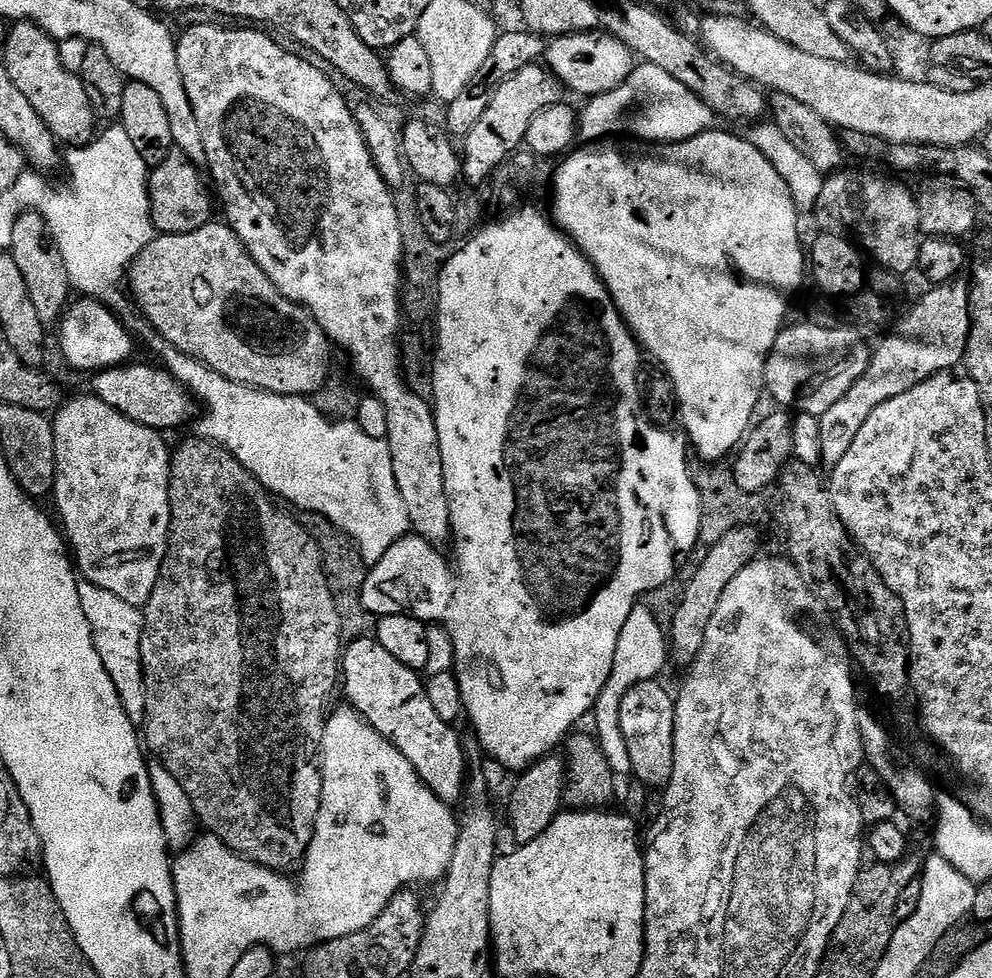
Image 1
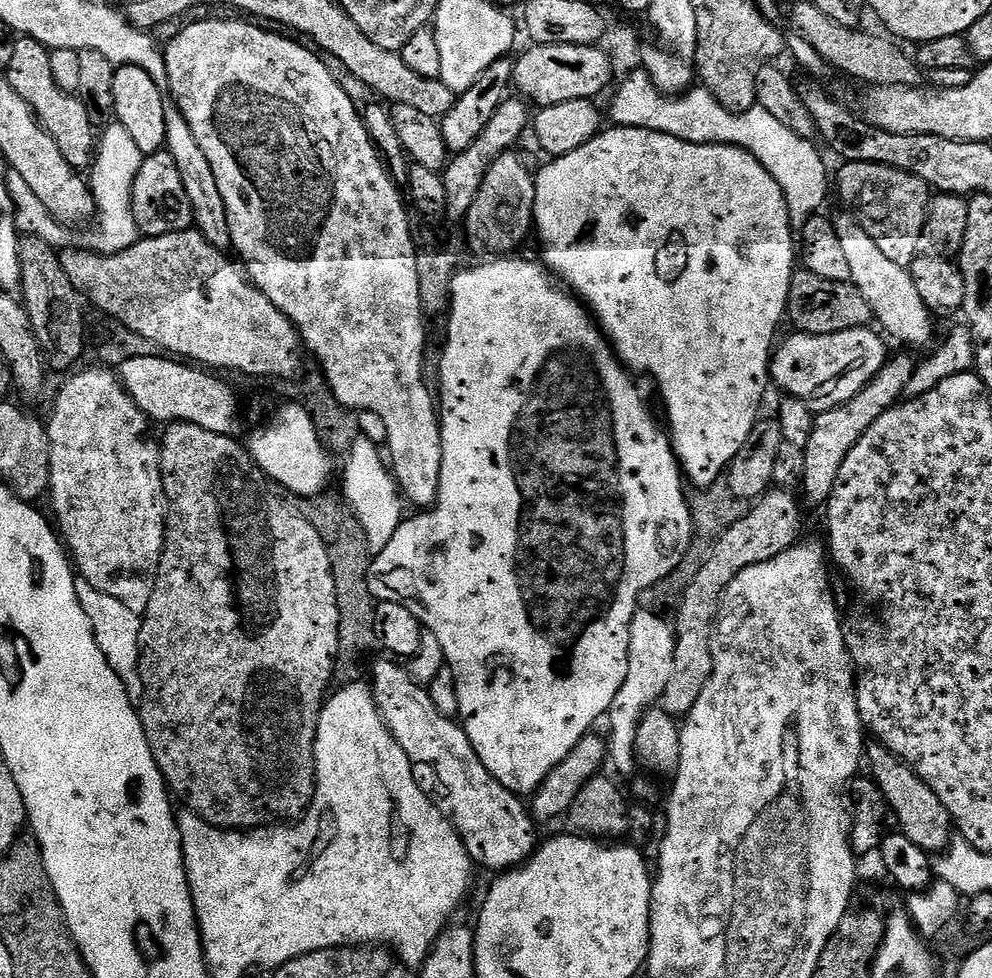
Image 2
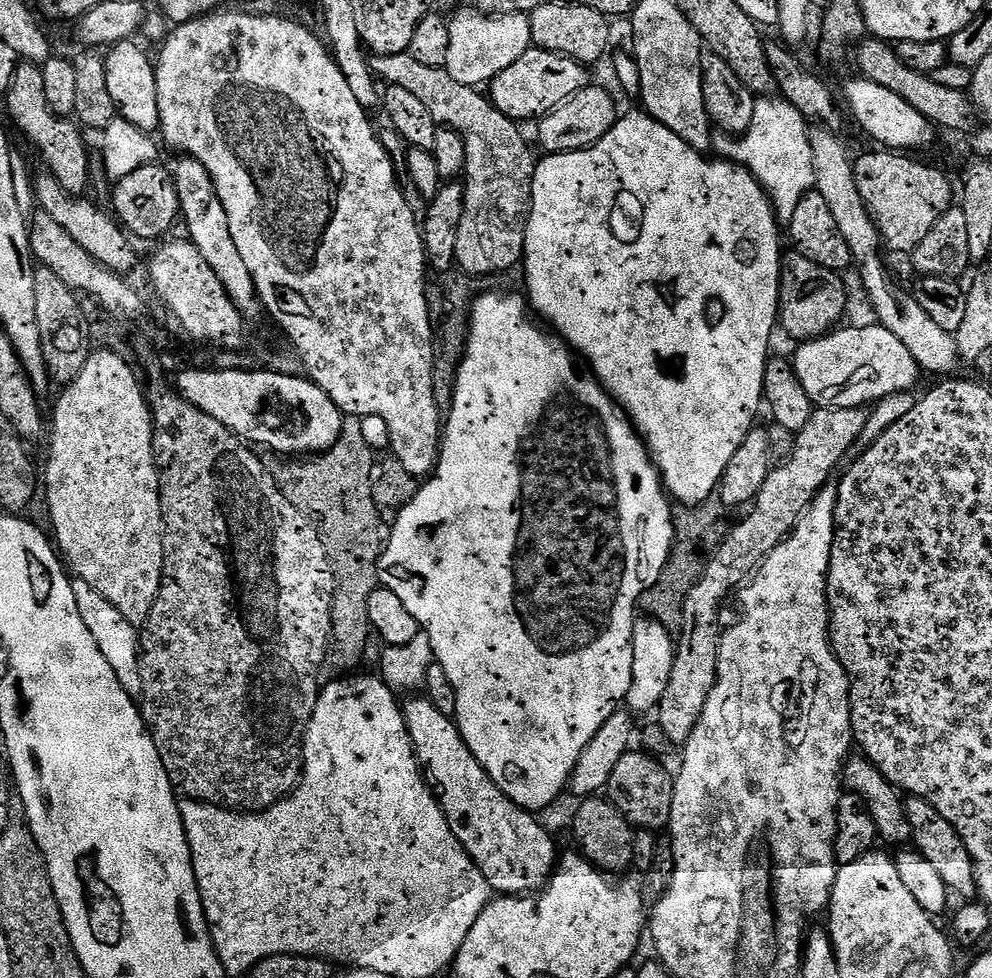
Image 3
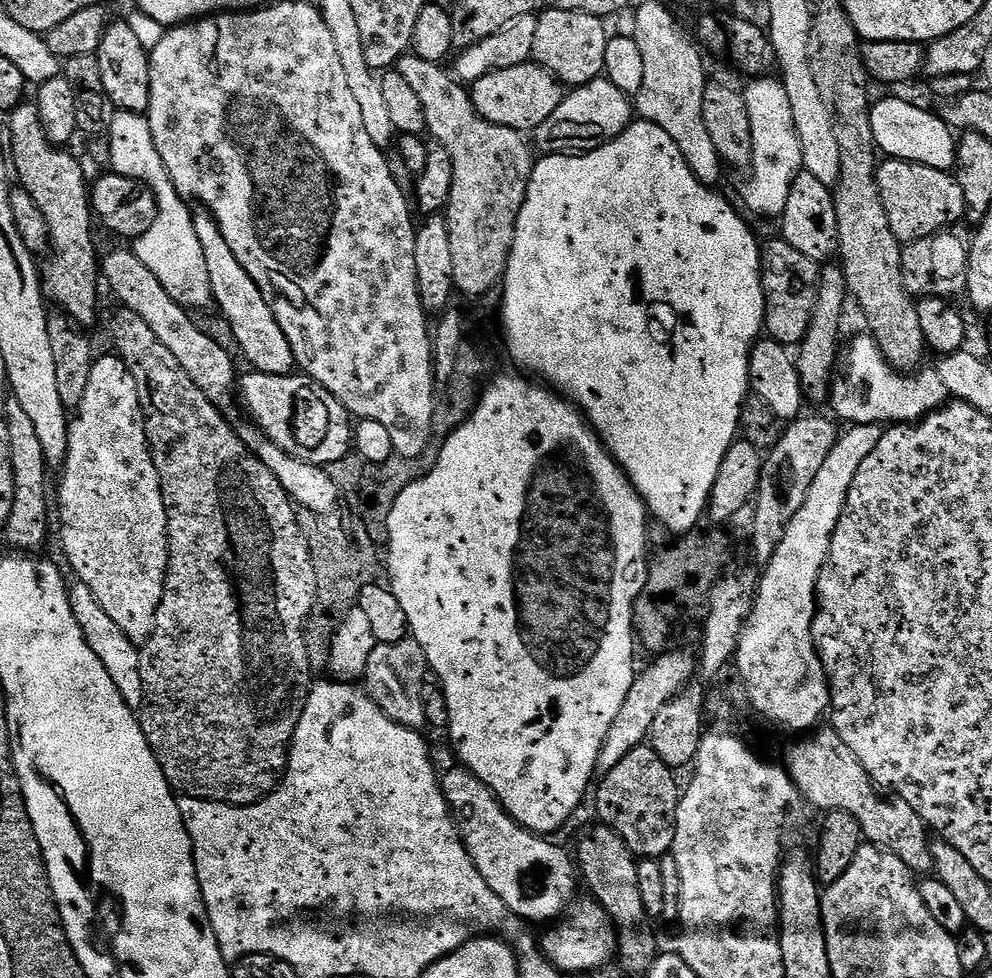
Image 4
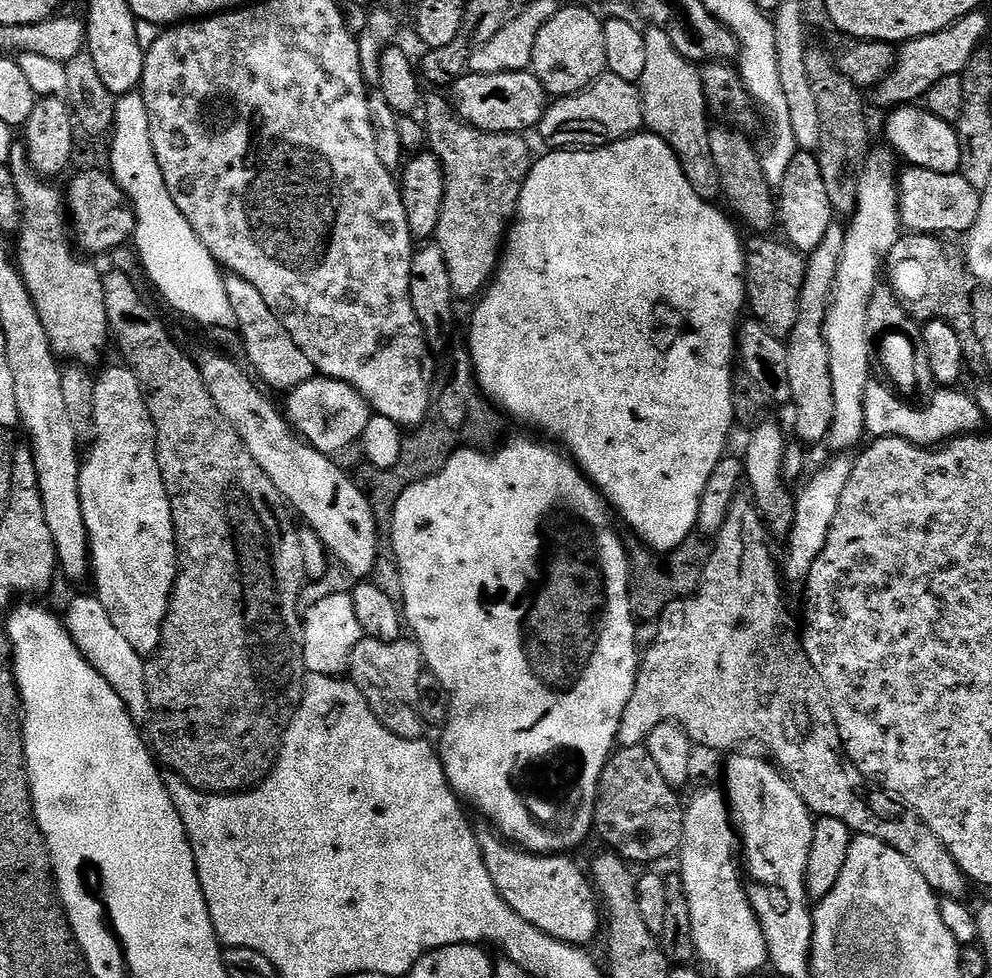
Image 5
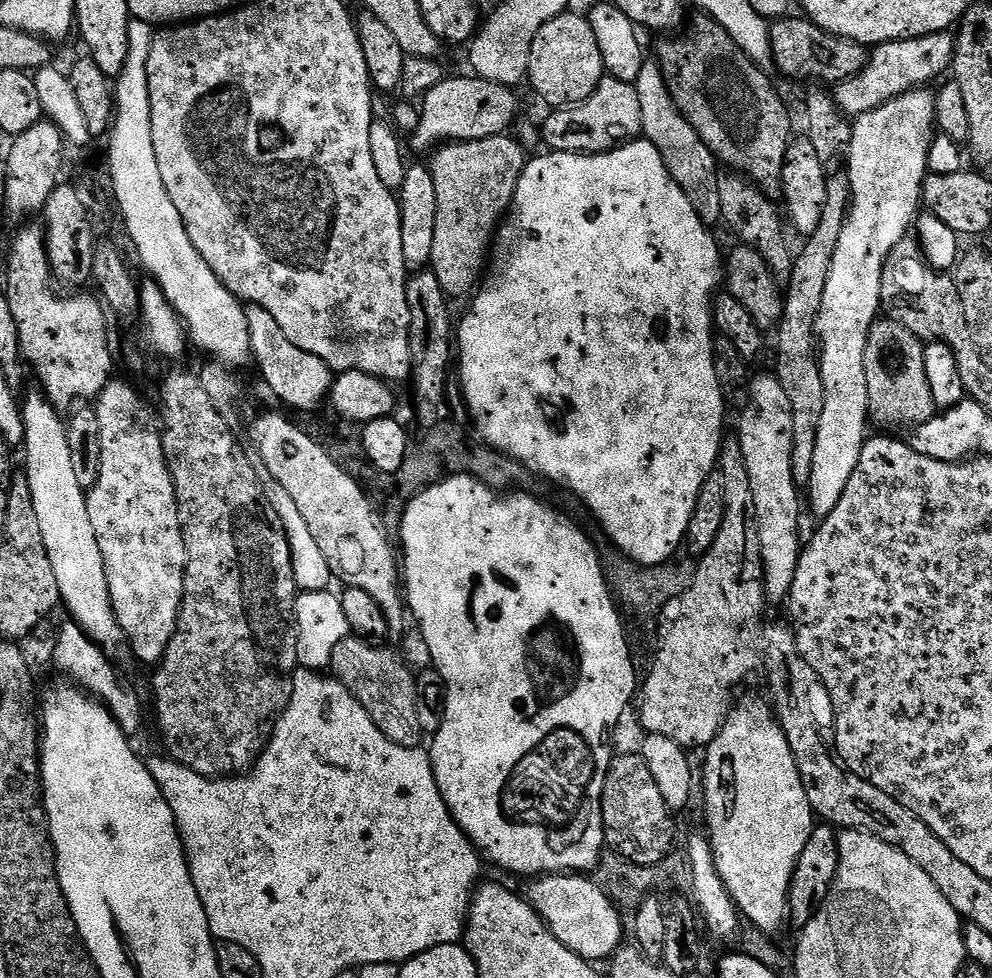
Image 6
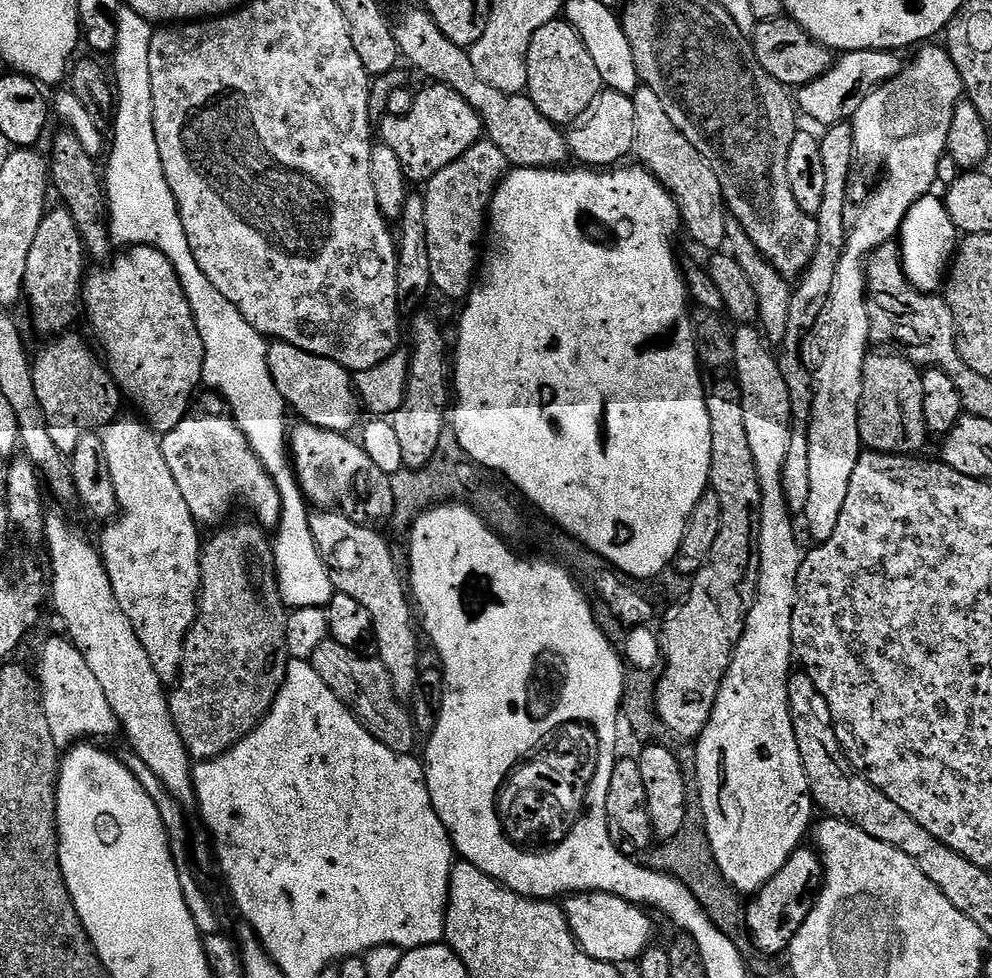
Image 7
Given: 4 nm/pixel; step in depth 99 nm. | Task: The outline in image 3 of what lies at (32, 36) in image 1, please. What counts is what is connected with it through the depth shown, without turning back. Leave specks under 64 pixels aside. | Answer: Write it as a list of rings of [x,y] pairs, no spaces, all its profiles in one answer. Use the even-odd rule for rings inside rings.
[[[22,62],[14,73],[14,82],[10,82],[6,100],[9,116],[16,122],[17,130],[36,147],[41,162],[48,167],[45,169],[69,195],[83,197],[87,193],[84,191],[88,188],[88,175],[92,172],[92,164],[88,161],[88,144],[83,136],[85,133],[71,119],[57,114],[50,102],[46,102],[41,65]]]

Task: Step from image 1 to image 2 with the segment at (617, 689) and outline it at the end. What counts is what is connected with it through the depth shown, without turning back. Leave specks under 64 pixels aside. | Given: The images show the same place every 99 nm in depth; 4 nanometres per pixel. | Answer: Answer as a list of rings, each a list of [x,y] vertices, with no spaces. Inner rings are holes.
[[[638,610],[630,626],[630,650],[628,651],[628,669],[626,682],[622,682],[622,690],[614,694],[614,702],[606,717],[606,752],[622,775],[632,778],[637,775],[638,759],[635,738],[643,716],[663,697],[666,685],[670,682],[670,674],[674,671],[674,646],[676,633],[671,623],[667,624],[664,616],[655,616],[649,612]]]

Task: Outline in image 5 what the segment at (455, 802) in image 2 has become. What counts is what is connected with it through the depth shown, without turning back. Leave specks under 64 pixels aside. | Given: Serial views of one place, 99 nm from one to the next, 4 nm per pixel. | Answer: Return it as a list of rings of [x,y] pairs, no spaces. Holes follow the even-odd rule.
[[[495,831],[480,832],[478,839],[482,858],[486,862],[486,870],[490,870],[490,878],[498,890],[498,894],[530,926],[542,930],[555,940],[561,940],[567,944],[588,946],[588,943],[596,936],[596,931],[602,928],[602,912],[598,907],[598,896],[590,883],[589,877],[576,865],[575,859],[568,854],[554,856],[537,856],[534,852],[525,852],[515,846],[509,846]]]

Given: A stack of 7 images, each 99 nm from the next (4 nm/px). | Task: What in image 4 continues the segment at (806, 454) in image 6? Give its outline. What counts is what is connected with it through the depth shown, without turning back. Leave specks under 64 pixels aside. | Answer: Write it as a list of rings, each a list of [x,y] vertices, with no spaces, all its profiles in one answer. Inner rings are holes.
[[[828,262],[820,269],[820,283],[816,289],[816,305],[810,318],[810,326],[803,340],[798,345],[798,355],[795,357],[796,369],[804,387],[804,395],[809,401],[820,404],[829,399],[830,385],[834,379],[836,355],[841,355],[840,323],[844,320],[844,303],[850,300],[850,289],[844,269],[839,263]]]

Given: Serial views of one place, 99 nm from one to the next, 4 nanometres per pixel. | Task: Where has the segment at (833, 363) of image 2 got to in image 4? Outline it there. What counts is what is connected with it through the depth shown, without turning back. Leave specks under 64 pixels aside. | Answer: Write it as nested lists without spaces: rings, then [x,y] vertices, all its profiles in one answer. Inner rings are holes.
[[[870,334],[863,335],[858,337],[849,348],[847,345],[848,365],[845,366],[844,373],[842,368],[830,385],[830,405],[832,404],[833,410],[837,412],[835,415],[841,421],[848,420],[849,425],[910,424],[923,420],[931,412],[936,412],[949,403],[950,397],[946,385],[935,367],[924,366],[915,374],[903,376],[905,374],[903,371],[894,370],[874,337]]]

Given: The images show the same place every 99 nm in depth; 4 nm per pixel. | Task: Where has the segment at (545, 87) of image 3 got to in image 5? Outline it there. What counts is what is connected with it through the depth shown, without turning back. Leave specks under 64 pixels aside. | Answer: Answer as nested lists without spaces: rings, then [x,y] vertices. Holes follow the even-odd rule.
[[[530,70],[503,72],[502,74],[478,74],[468,72],[458,77],[450,88],[450,103],[457,116],[466,124],[473,124],[483,132],[510,132],[528,134],[539,125],[544,110],[550,103],[542,82]]]

